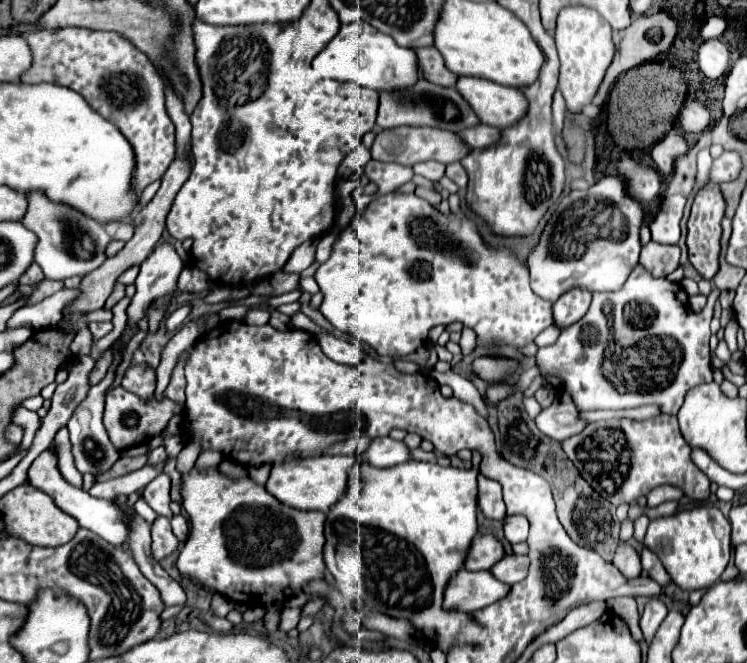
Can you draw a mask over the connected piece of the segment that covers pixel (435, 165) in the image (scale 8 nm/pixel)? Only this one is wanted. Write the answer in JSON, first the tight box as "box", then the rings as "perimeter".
{"box":[412,160,444,182],"perimeter":[[[428,160],[428,162],[418,162],[412,166],[414,174],[420,174],[432,182],[440,180],[444,176],[444,166],[440,162],[434,162],[434,160]]]}

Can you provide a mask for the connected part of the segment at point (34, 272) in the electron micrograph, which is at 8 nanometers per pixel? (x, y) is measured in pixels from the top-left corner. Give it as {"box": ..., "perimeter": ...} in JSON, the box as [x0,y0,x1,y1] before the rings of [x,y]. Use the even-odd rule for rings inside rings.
{"box":[20,264,44,286],"perimeter":[[[32,264],[30,270],[22,276],[20,284],[30,284],[30,286],[34,286],[34,284],[38,284],[40,280],[44,280],[44,274],[42,274],[42,270],[38,268],[38,264]]]}

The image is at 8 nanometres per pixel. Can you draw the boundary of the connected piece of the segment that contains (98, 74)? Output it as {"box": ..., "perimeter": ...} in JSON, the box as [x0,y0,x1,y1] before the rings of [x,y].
{"box":[22,28,176,190],"perimeter":[[[86,28],[30,32],[26,40],[34,52],[34,62],[22,80],[26,84],[50,82],[78,92],[130,140],[136,154],[136,188],[144,190],[154,180],[160,180],[176,156],[176,128],[166,112],[166,84],[148,56],[116,32]]]}

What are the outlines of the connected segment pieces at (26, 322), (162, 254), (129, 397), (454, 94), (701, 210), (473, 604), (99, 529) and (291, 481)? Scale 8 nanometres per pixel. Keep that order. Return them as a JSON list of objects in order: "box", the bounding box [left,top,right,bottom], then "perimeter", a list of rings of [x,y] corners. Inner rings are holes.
[{"box":[6,288,78,330],"perimeter":[[[62,288],[60,292],[48,296],[40,304],[34,306],[22,306],[18,308],[10,320],[6,322],[6,328],[32,328],[32,330],[46,330],[46,328],[56,328],[58,322],[62,320],[62,308],[74,300],[78,290],[66,290]]]},{"box":[128,242,184,334],"perimeter":[[[162,242],[152,250],[152,254],[142,262],[140,274],[136,278],[136,294],[128,306],[128,324],[132,334],[138,320],[144,318],[144,310],[156,298],[174,292],[178,286],[178,276],[184,270],[184,262],[170,242]]]},{"box":[104,386,180,452],"perimeter":[[[116,386],[116,388],[110,388],[110,392],[106,392],[104,428],[106,428],[114,448],[118,448],[122,452],[122,450],[146,444],[148,440],[158,436],[166,428],[168,420],[178,412],[180,412],[180,406],[174,404],[166,396],[160,398],[160,400],[156,400],[156,396],[152,396],[150,400],[142,400],[140,396],[134,396],[132,392],[126,392],[122,386]]]},{"box":[378,80,480,132],"perimeter":[[[420,80],[414,88],[404,88],[396,92],[380,94],[378,108],[378,128],[396,128],[396,126],[432,126],[450,132],[462,132],[466,128],[474,128],[480,124],[476,112],[466,104],[456,88],[442,88],[430,84],[428,80]]]},{"box":[688,184,726,280],"perimeter":[[[706,184],[694,198],[692,212],[688,218],[688,254],[692,266],[698,270],[698,274],[706,280],[712,280],[718,272],[718,258],[720,258],[720,236],[722,236],[722,218],[726,210],[726,198],[722,196],[722,190],[718,184]]]},{"box":[444,570,510,612],"perimeter":[[[460,570],[448,584],[444,592],[444,608],[460,612],[482,610],[496,600],[502,600],[510,592],[510,586],[502,584],[490,572],[470,572]]]},{"box":[28,450,130,548],"perimeter":[[[44,450],[44,452],[34,460],[34,464],[32,464],[30,470],[28,470],[28,482],[30,482],[34,488],[38,488],[38,490],[46,492],[48,496],[52,496],[54,504],[56,504],[58,508],[62,508],[62,512],[66,512],[66,514],[70,514],[72,518],[76,518],[82,528],[86,528],[86,530],[98,534],[100,538],[104,538],[106,542],[114,544],[116,548],[118,548],[118,546],[122,548],[124,544],[128,544],[130,524],[126,524],[126,508],[120,506],[120,504],[114,502],[114,500],[94,498],[94,496],[90,496],[88,492],[70,486],[70,484],[62,478],[62,474],[58,472],[58,458],[52,454],[52,450]]]},{"box":[266,456,364,512],"perimeter":[[[316,456],[306,460],[294,460],[290,464],[272,468],[266,490],[290,508],[328,512],[350,486],[350,468],[354,466],[354,462],[360,464],[364,460],[358,460],[358,456]]]}]

